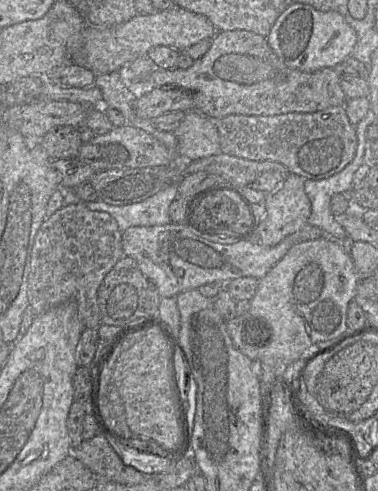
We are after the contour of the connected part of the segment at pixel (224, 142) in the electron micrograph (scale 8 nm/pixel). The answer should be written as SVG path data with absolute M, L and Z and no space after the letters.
M333 106L313 113L286 113L276 116L228 115L215 120L220 153L252 161L274 161L285 166L292 174L306 180L327 179L341 172L355 157L356 128L346 114L345 106Z

